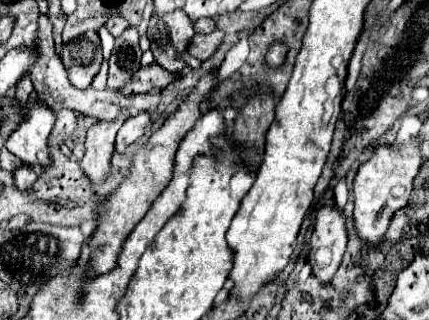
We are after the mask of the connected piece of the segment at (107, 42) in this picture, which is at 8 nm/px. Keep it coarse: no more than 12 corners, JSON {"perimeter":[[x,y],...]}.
{"perimeter":[[102,26],[98,30],[104,58],[110,58],[114,36]]}

